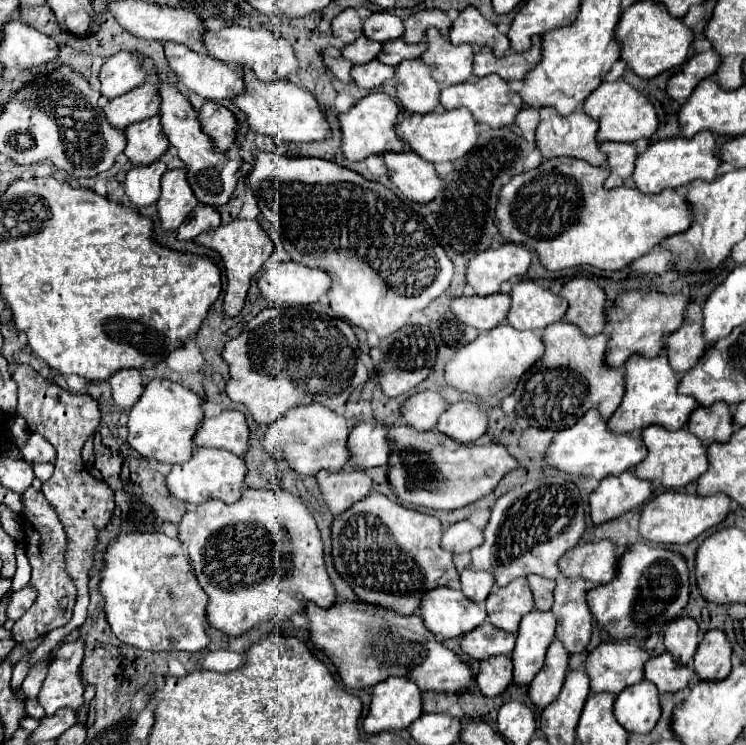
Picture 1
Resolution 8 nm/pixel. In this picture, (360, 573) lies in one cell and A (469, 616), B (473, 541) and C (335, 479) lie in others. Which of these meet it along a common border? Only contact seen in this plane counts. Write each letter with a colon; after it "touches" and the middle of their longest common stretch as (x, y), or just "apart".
A: touches (427, 593)
B: touches (443, 547)
C: touches (353, 504)

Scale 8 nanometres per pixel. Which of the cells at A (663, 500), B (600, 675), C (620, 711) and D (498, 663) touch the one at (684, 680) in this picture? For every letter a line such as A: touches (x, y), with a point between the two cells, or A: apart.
A: apart
B: touches (644, 666)
C: touches (653, 684)
D: apart

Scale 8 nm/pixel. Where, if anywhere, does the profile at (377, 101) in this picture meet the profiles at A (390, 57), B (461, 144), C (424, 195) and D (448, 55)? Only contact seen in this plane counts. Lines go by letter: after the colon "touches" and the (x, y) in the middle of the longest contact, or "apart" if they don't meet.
A: apart
B: touches (399, 135)
C: touches (395, 151)
D: apart

